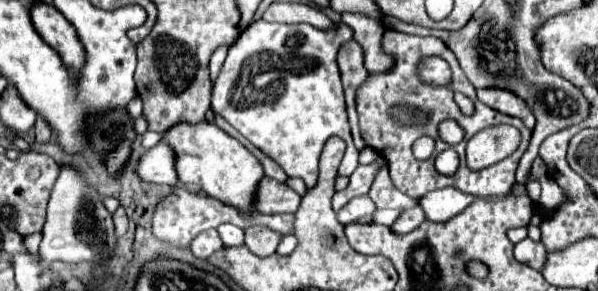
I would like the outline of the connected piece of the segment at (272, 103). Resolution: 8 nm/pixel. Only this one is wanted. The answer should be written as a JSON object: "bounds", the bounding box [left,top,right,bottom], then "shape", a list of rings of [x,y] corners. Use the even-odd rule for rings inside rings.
{"bounds":[211,21,359,187],"shape":[[[257,21],[249,25],[239,35],[239,39],[229,47],[227,59],[215,79],[211,109],[217,115],[221,115],[227,123],[231,123],[255,147],[265,151],[265,155],[277,161],[289,177],[301,177],[307,183],[307,187],[313,187],[317,183],[319,155],[325,141],[333,135],[341,137],[347,143],[339,175],[349,177],[359,165],[359,155],[357,155],[359,151],[355,149],[351,139],[343,87],[337,69],[337,51],[341,43],[347,39],[353,39],[353,33],[345,23],[337,25],[337,29],[333,31],[319,31],[311,25],[281,25],[281,23]]]}

